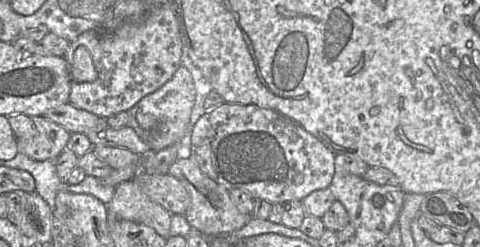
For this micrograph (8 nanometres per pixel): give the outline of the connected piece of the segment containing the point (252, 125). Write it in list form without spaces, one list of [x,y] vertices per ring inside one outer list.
[[[227,102],[206,111],[193,125],[191,158],[195,159],[202,172],[228,191],[240,189],[252,198],[271,204],[302,201],[313,191],[329,188],[336,172],[335,153],[293,120],[257,105]]]

